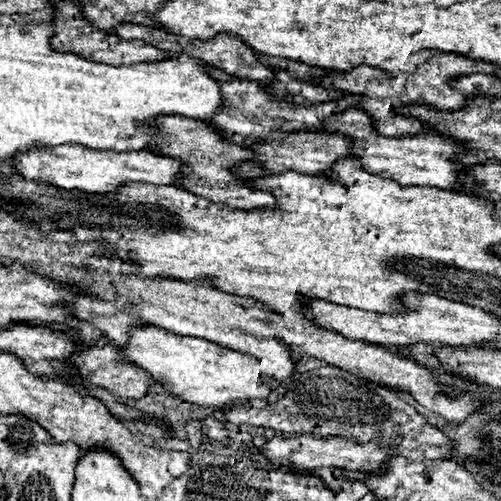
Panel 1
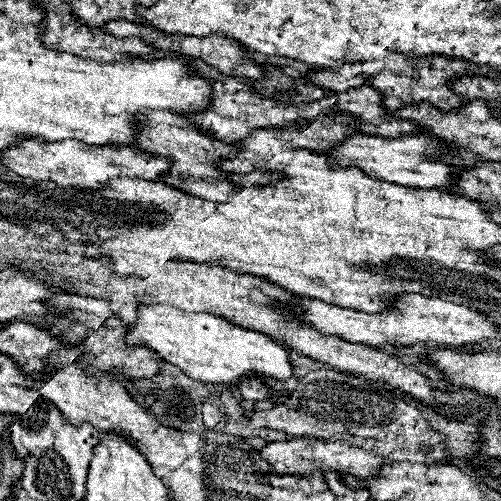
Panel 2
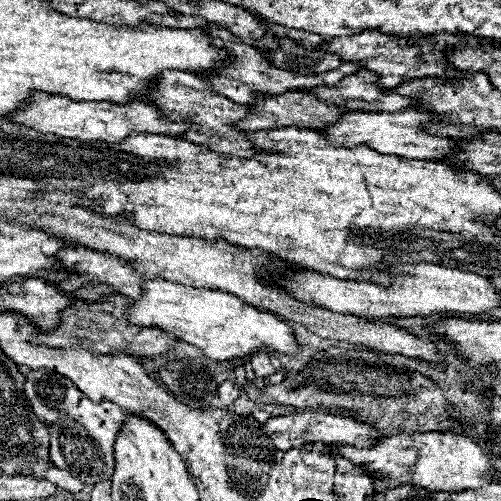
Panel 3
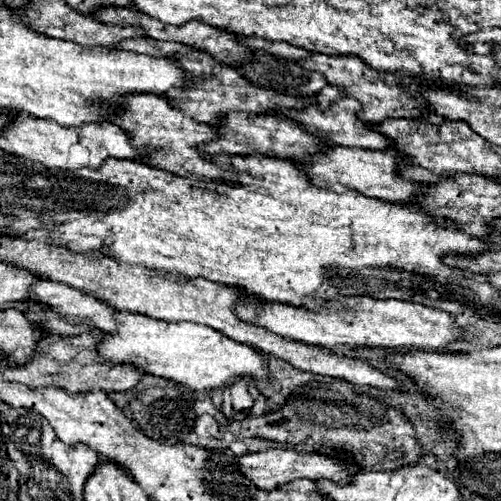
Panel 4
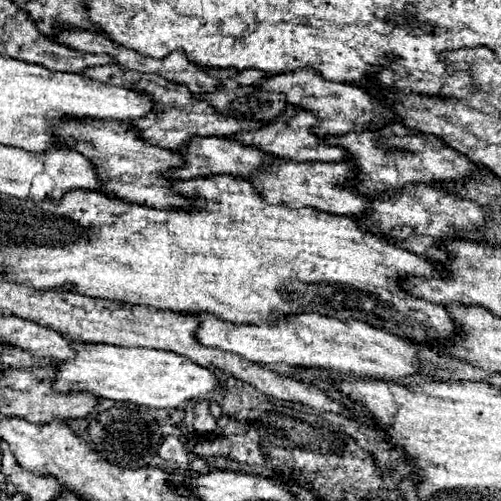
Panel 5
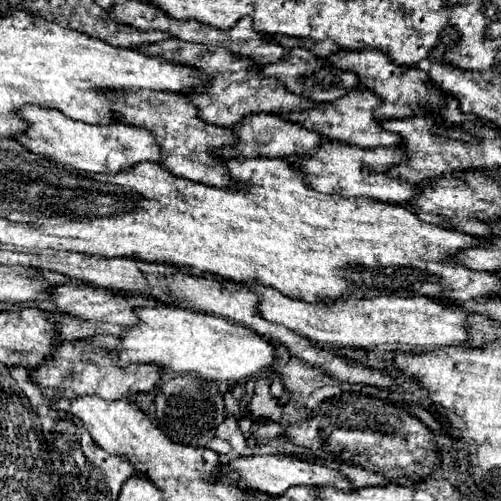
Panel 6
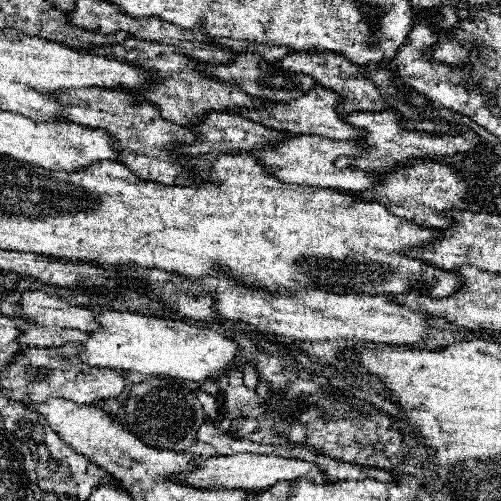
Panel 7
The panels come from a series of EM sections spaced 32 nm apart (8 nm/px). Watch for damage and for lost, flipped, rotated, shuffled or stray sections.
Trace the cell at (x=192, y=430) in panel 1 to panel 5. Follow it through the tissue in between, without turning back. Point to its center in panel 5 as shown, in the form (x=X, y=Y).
(x=172, y=450)

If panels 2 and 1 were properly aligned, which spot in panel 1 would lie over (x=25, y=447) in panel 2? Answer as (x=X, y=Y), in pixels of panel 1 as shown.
(x=10, y=470)

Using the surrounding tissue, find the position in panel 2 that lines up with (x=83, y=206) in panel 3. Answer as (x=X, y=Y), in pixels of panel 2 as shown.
(x=59, y=254)

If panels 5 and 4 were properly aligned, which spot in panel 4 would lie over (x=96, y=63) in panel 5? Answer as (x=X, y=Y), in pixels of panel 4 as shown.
(x=121, y=36)

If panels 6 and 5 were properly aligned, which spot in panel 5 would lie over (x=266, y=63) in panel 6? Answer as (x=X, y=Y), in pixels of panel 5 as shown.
(x=196, y=93)

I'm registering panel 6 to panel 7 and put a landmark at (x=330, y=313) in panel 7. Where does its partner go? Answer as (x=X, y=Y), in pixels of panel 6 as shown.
(x=363, y=316)

